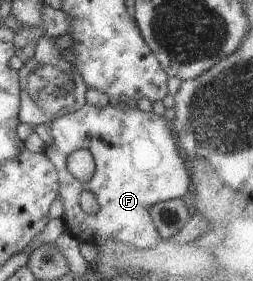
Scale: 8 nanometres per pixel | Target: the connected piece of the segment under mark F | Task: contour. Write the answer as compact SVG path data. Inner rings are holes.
M107 103L105 107L85 104L81 109L71 113L63 113L50 123L52 143L46 145L44 154L55 165L59 172L59 199L63 203L65 227L69 233L81 243L91 243L99 246L107 239L127 243L135 249L151 249L162 240L161 234L151 215L151 207L175 197L181 198L189 187L189 175L185 167L185 158L177 146L175 132L171 122L163 115L153 111L142 111L135 104L124 103L113 106ZM80 149L91 152L96 163L95 173L91 181L79 181L67 169L67 157ZM83 191L91 191L95 195L99 211L89 215L79 205Z

